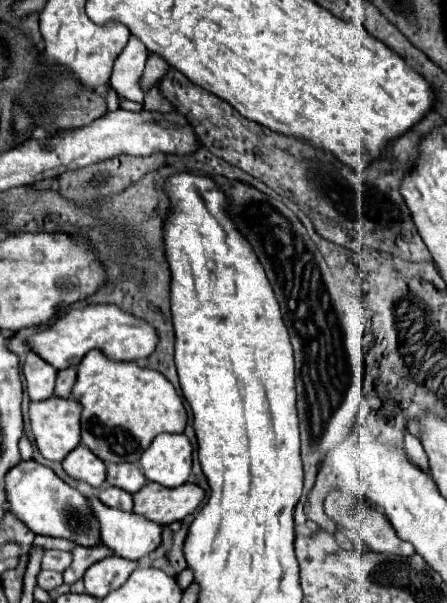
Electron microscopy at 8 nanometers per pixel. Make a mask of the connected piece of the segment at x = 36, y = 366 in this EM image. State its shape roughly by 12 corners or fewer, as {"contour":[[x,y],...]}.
{"contour":[[30,352],[24,362],[30,400],[54,396],[58,370]]}

